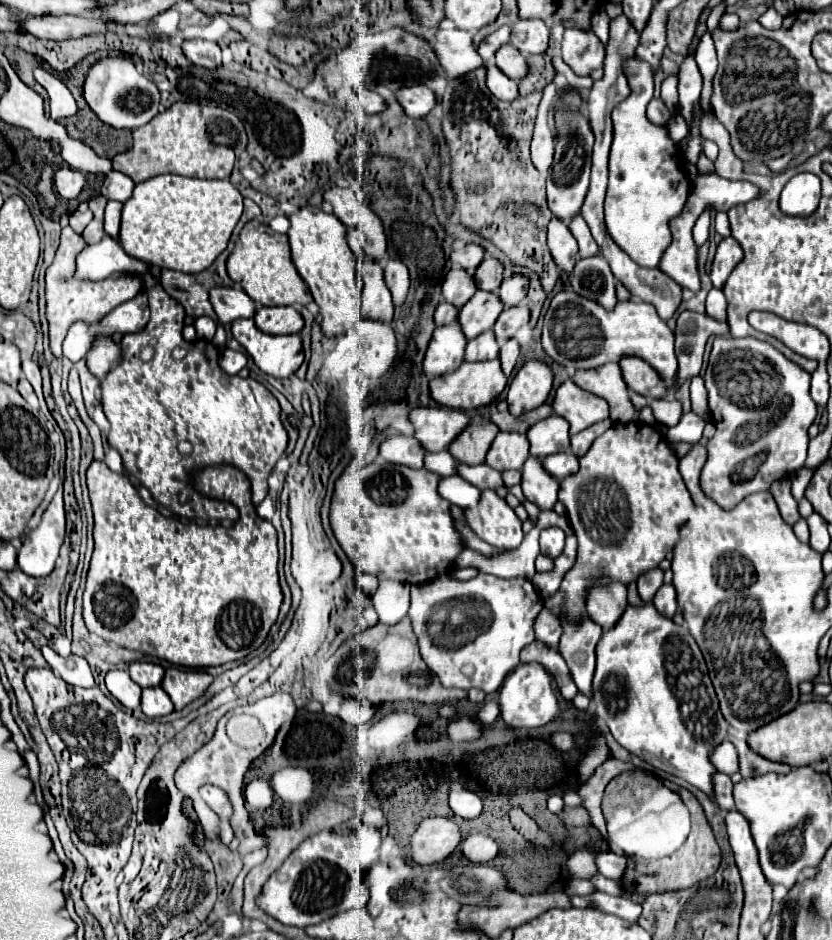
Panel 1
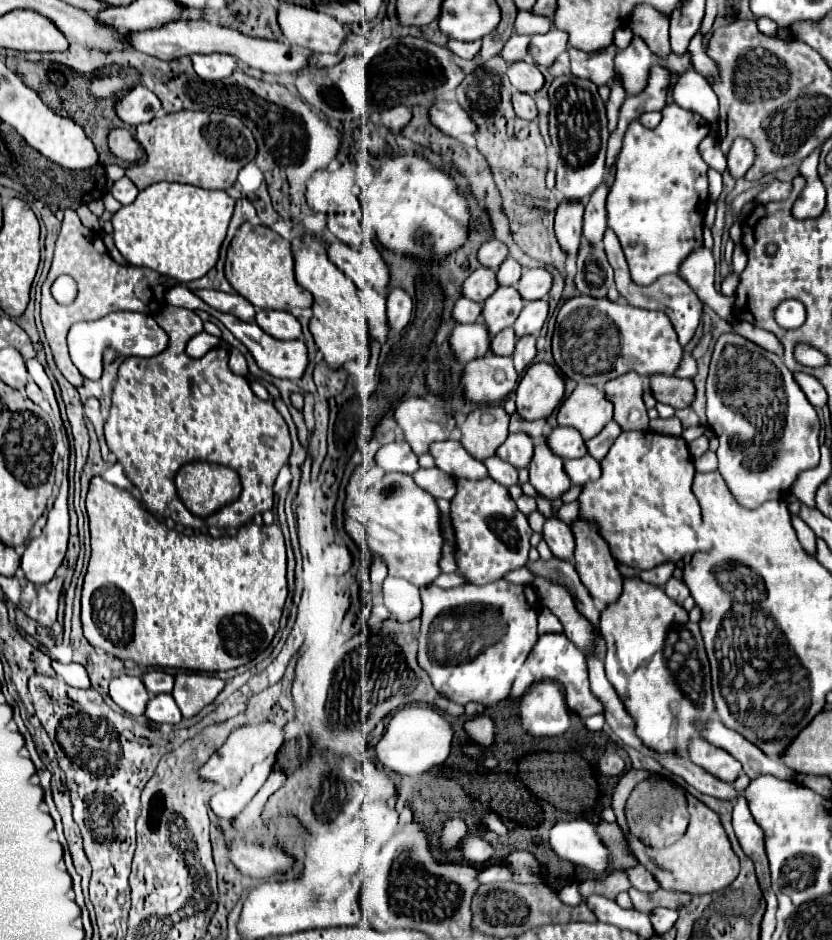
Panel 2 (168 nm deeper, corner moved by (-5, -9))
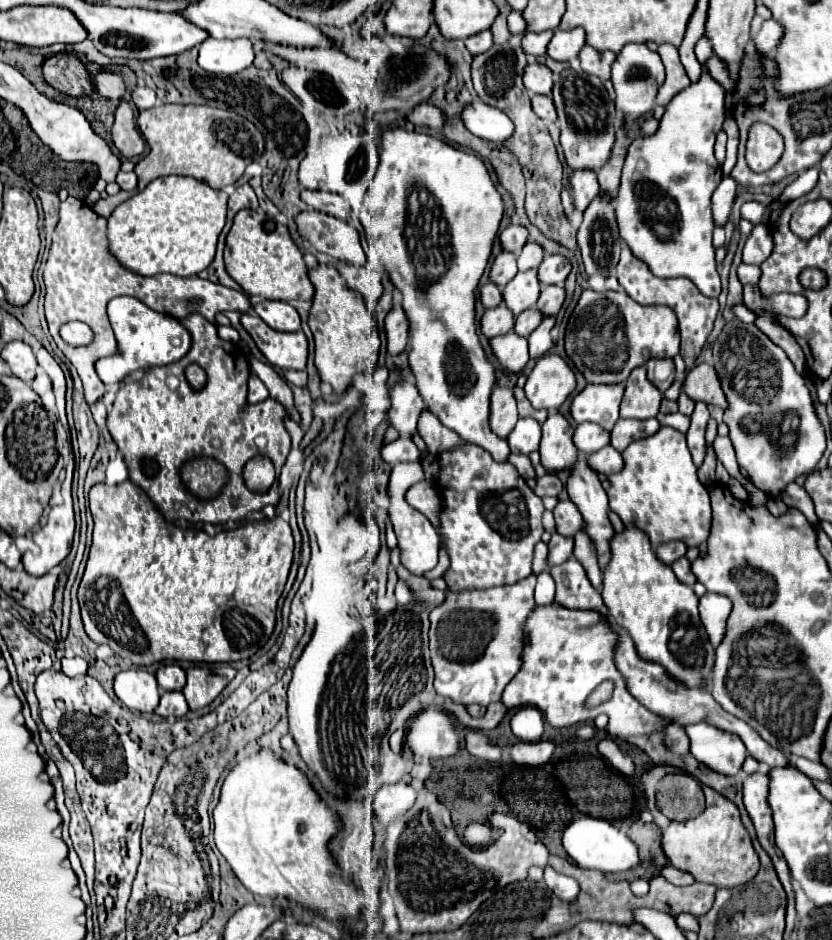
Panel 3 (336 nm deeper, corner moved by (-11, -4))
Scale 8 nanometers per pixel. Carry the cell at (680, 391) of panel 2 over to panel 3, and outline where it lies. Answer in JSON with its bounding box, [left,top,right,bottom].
[682,362,728,410]

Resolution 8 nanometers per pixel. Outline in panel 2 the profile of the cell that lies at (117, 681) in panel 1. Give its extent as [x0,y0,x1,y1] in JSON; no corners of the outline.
[110,675,148,717]

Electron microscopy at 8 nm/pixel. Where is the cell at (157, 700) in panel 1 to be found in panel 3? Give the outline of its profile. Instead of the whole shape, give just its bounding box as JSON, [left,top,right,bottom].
[156,692,188,718]

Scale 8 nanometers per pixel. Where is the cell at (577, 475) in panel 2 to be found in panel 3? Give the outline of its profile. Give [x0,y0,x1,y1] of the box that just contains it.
[588,446,624,476]

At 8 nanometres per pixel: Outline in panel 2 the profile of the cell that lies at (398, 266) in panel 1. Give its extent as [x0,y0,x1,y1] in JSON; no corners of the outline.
[386,289,412,331]

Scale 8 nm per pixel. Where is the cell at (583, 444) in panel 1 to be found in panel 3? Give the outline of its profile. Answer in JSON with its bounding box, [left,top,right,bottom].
[610,418,660,452]

